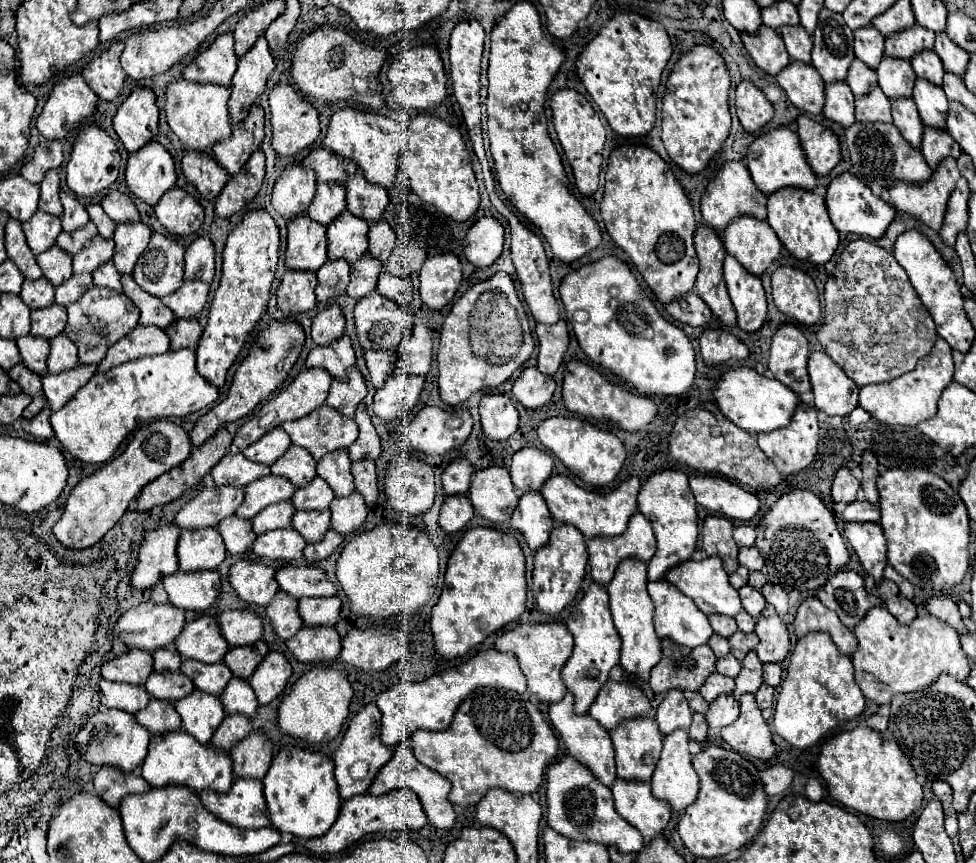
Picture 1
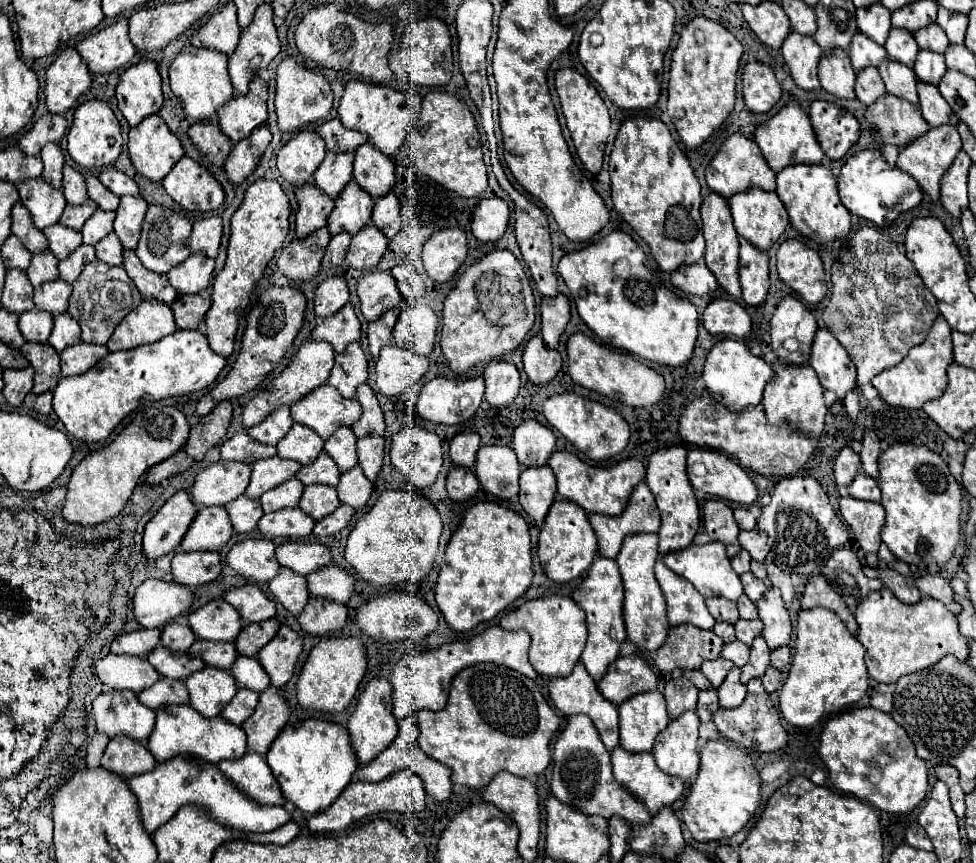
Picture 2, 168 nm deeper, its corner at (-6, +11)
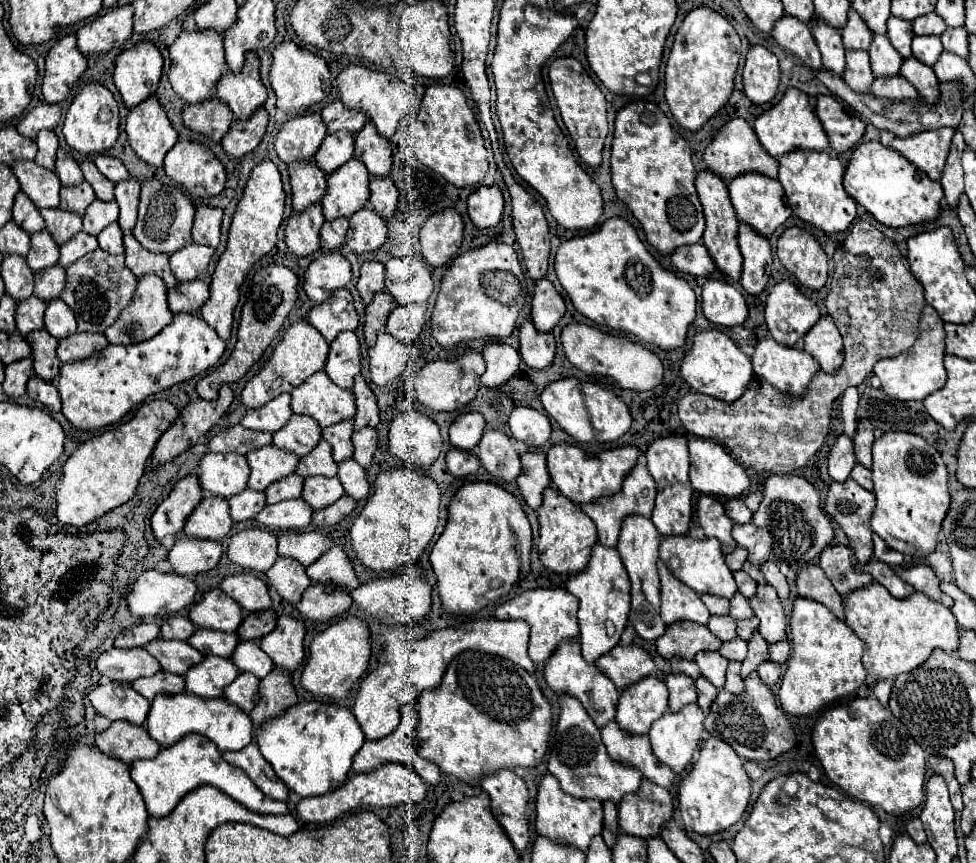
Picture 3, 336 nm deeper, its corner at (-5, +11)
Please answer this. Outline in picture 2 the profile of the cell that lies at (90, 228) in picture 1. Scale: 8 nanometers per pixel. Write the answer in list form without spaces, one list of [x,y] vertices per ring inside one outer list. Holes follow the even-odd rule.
[[[88,199],[88,201],[82,203],[82,205],[70,205],[70,203],[68,203],[66,209],[64,209],[64,213],[62,213],[62,217],[60,217],[60,223],[66,225],[66,227],[70,227],[70,229],[80,231],[82,225],[84,225],[84,221],[86,221],[96,209],[98,209],[98,205],[96,205],[96,201],[92,201],[92,199]]]

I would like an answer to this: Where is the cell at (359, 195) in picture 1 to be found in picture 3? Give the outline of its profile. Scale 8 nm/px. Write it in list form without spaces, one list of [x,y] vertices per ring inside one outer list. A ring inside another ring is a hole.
[[[367,123],[355,135],[355,157],[365,163],[369,175],[387,177],[391,169],[391,147],[389,141],[383,139],[373,123]]]

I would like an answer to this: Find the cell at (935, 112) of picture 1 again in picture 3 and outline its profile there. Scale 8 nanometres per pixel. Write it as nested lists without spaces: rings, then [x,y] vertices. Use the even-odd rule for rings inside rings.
[[[915,37],[913,39],[913,57],[929,67],[937,63],[937,59],[941,57],[941,51],[943,51],[943,45],[939,37]]]

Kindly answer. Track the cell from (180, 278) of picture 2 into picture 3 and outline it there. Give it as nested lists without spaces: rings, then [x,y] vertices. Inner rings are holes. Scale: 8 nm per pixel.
[[[191,243],[191,245],[179,249],[177,253],[173,253],[169,257],[169,263],[171,263],[171,271],[173,271],[175,279],[179,283],[199,279],[207,271],[207,265],[209,265],[213,253],[215,251],[211,247],[195,245],[195,243]]]

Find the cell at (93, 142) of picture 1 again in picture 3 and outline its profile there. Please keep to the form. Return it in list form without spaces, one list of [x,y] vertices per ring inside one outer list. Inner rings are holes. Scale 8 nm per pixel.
[[[97,83],[85,85],[75,95],[73,103],[69,105],[69,111],[67,111],[65,123],[63,123],[63,135],[65,135],[67,145],[81,155],[103,153],[103,151],[111,149],[119,135],[119,107],[117,107],[117,101],[111,95],[111,91]]]

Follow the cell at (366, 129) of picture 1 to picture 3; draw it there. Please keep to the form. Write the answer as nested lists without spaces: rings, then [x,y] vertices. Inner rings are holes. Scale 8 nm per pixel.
[[[349,65],[339,73],[339,93],[341,101],[347,109],[365,113],[369,121],[377,127],[379,135],[385,139],[391,139],[393,133],[397,131],[401,119],[409,113],[413,105],[413,91],[407,83],[401,79],[389,75],[389,73],[379,73],[363,65]]]

